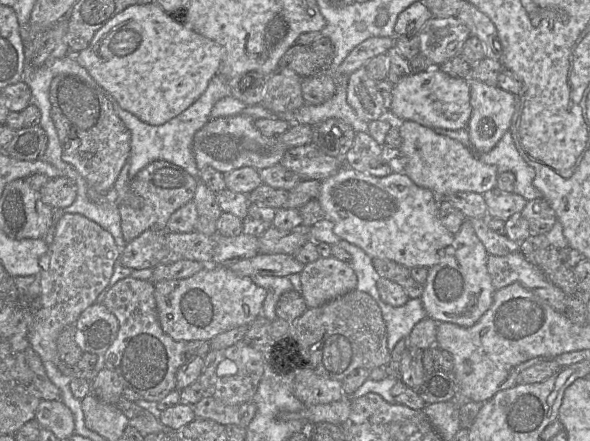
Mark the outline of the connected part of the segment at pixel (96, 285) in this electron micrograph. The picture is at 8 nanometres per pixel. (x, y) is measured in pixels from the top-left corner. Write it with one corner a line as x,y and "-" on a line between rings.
73,213
65,214
58,222
56,233
48,252
41,258
41,293
29,305
32,328
39,334
41,345
59,371
72,378
85,378
92,383
91,372
81,372
64,363
57,349
57,338
68,326
76,325
80,314
96,303
99,294
107,287
114,273
114,265
120,251
114,237
96,222

